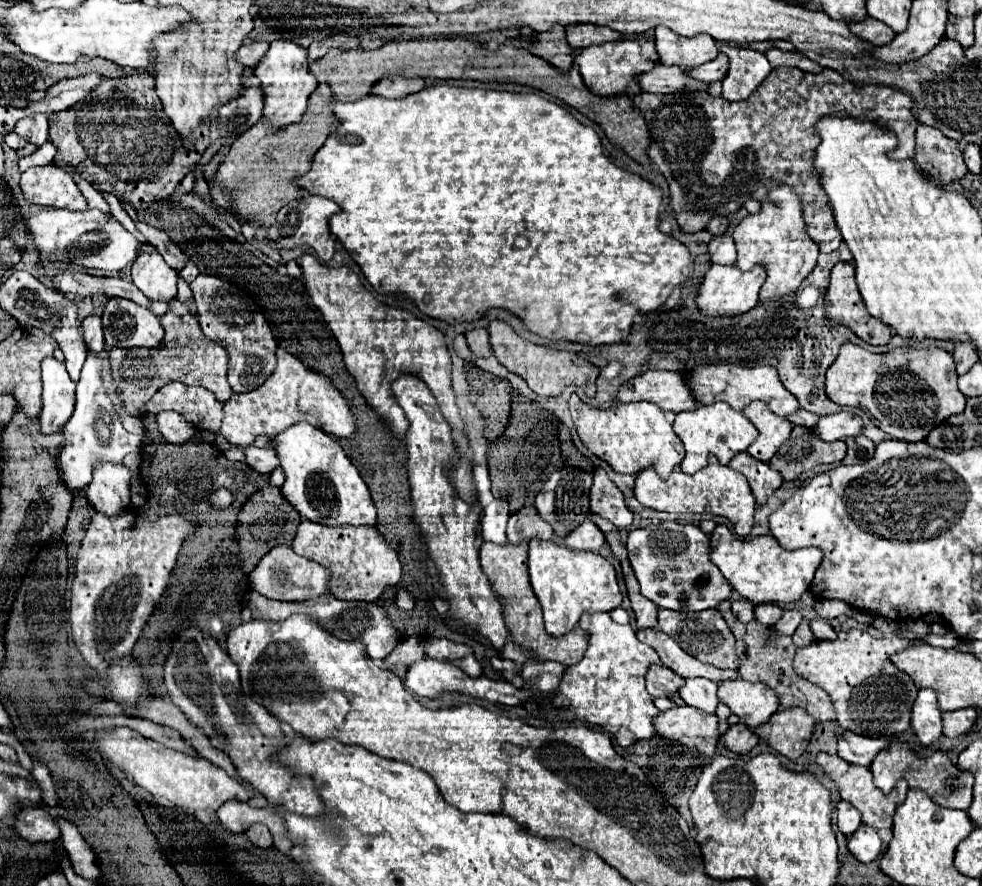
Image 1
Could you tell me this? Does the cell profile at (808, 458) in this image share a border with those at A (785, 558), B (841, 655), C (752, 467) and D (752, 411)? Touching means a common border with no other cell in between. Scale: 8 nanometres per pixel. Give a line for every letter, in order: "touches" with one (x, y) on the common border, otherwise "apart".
A: apart
B: apart
C: touches (776, 470)
D: touches (781, 444)

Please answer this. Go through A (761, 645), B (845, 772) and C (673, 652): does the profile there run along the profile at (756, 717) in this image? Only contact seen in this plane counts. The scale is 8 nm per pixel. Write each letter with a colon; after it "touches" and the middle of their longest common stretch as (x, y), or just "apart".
A: touches (763, 684)
B: apart
C: touches (728, 679)

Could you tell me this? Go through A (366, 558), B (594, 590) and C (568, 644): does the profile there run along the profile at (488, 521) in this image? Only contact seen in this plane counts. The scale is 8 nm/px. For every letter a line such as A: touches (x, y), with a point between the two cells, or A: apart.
A: apart
B: apart
C: touches (494, 542)

